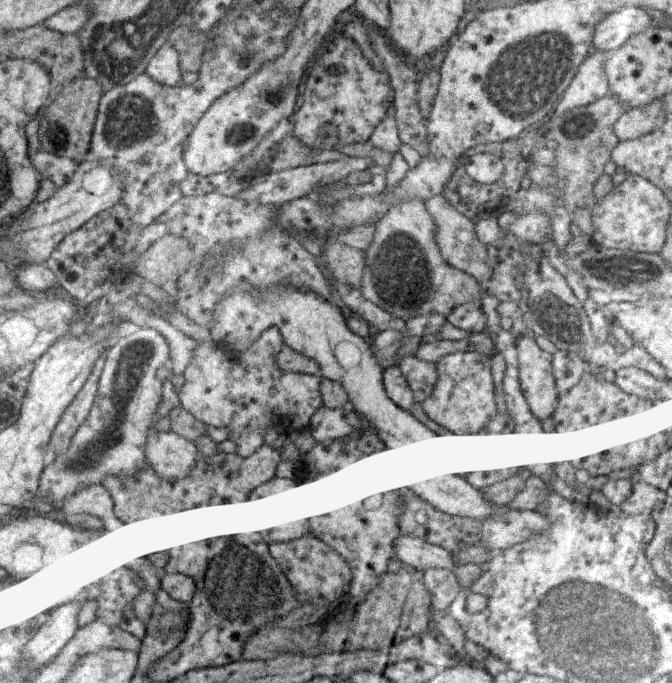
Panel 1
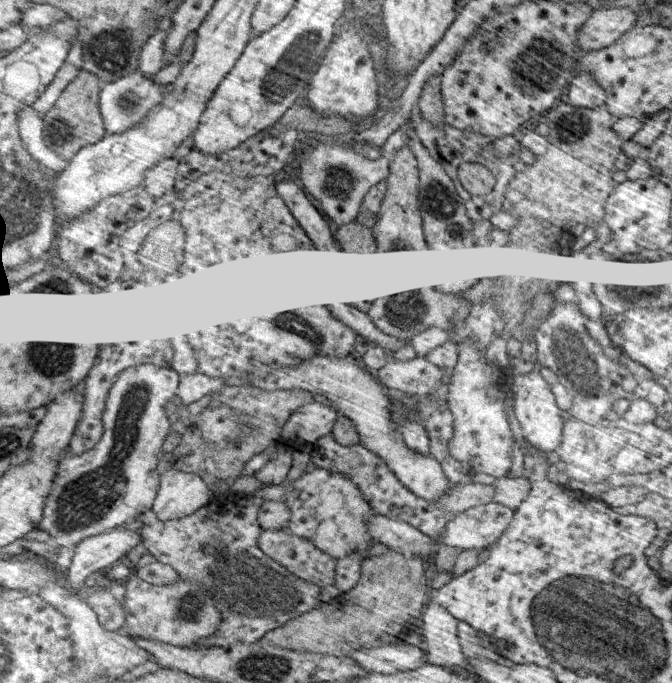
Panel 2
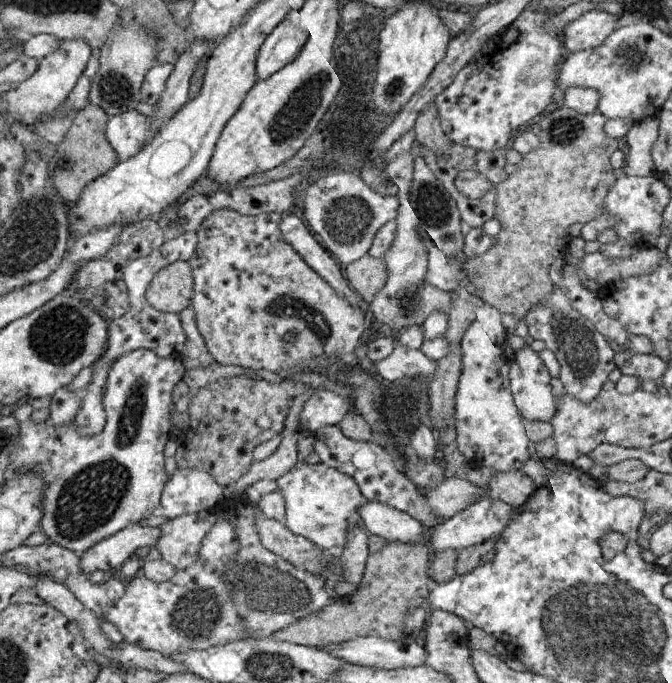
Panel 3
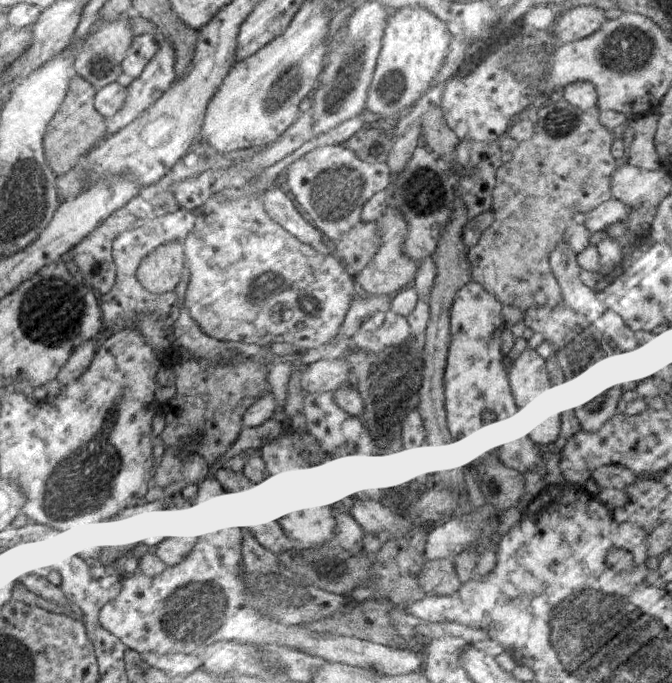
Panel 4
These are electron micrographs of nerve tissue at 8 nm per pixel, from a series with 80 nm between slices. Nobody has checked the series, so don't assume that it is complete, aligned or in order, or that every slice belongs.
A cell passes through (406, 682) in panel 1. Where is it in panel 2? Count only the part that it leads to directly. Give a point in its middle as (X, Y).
(395, 659)

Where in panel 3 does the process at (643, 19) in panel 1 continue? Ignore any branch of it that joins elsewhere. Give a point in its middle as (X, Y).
(590, 30)

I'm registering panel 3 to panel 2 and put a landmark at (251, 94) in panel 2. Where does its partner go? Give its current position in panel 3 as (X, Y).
(259, 132)

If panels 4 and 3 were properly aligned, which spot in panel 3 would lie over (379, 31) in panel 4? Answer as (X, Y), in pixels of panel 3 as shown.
(380, 38)

